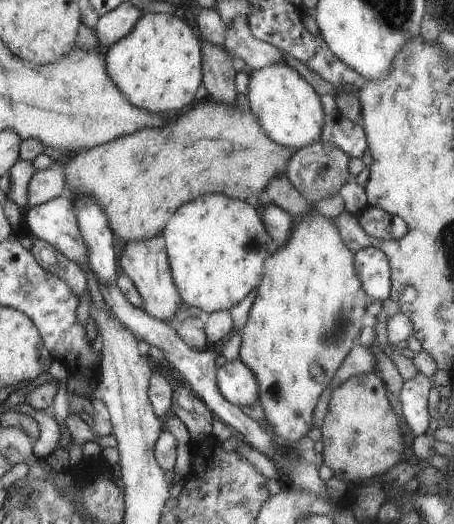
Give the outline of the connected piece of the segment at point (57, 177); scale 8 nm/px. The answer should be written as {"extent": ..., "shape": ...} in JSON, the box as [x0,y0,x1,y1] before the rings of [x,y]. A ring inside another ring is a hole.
{"extent":[28,157,66,208],"shape":[[[66,157],[53,161],[45,170],[37,170],[28,187],[29,208],[46,203],[48,200],[64,196],[64,165]]]}

